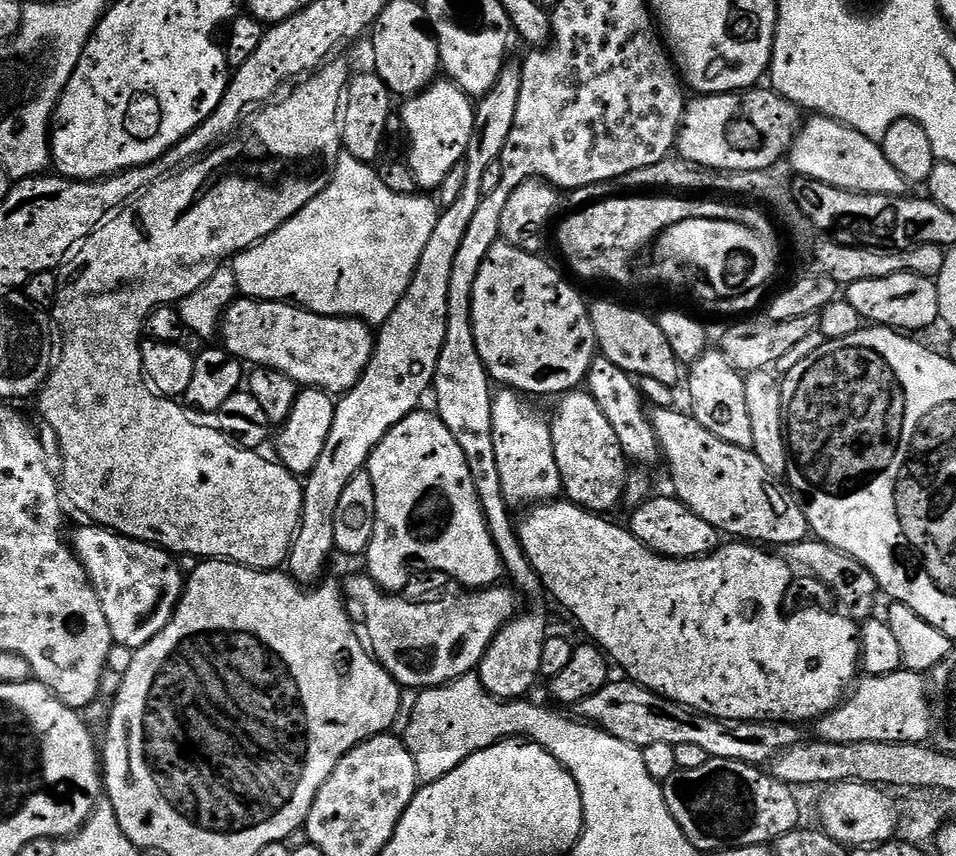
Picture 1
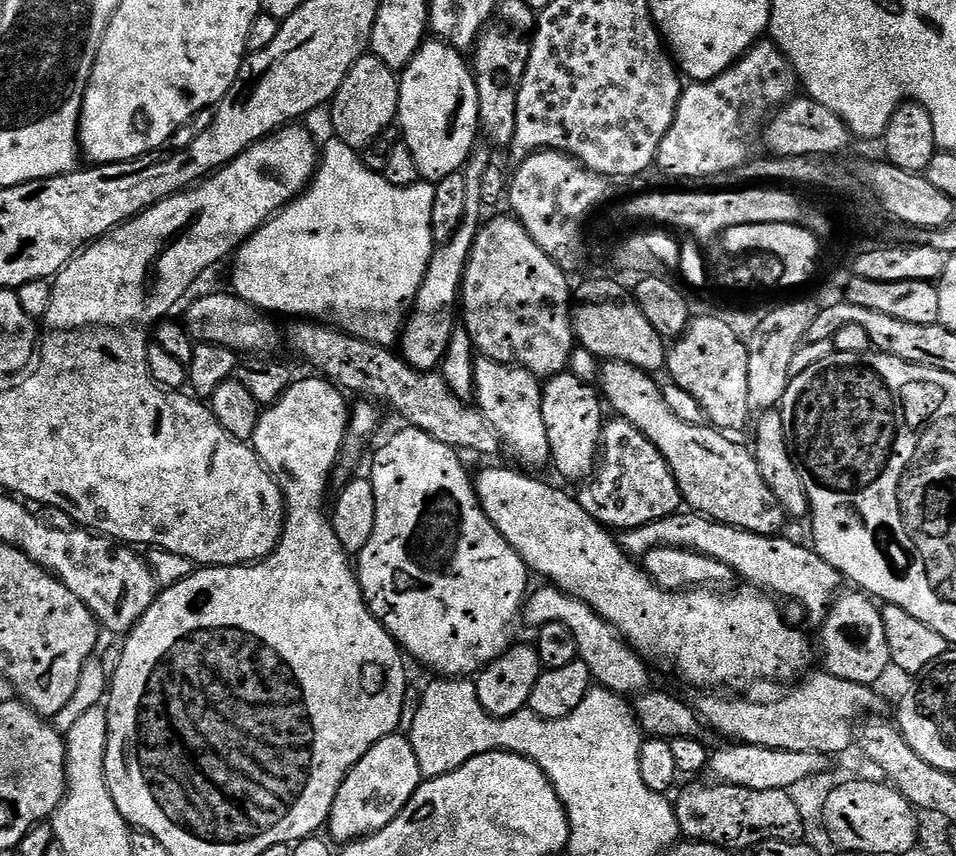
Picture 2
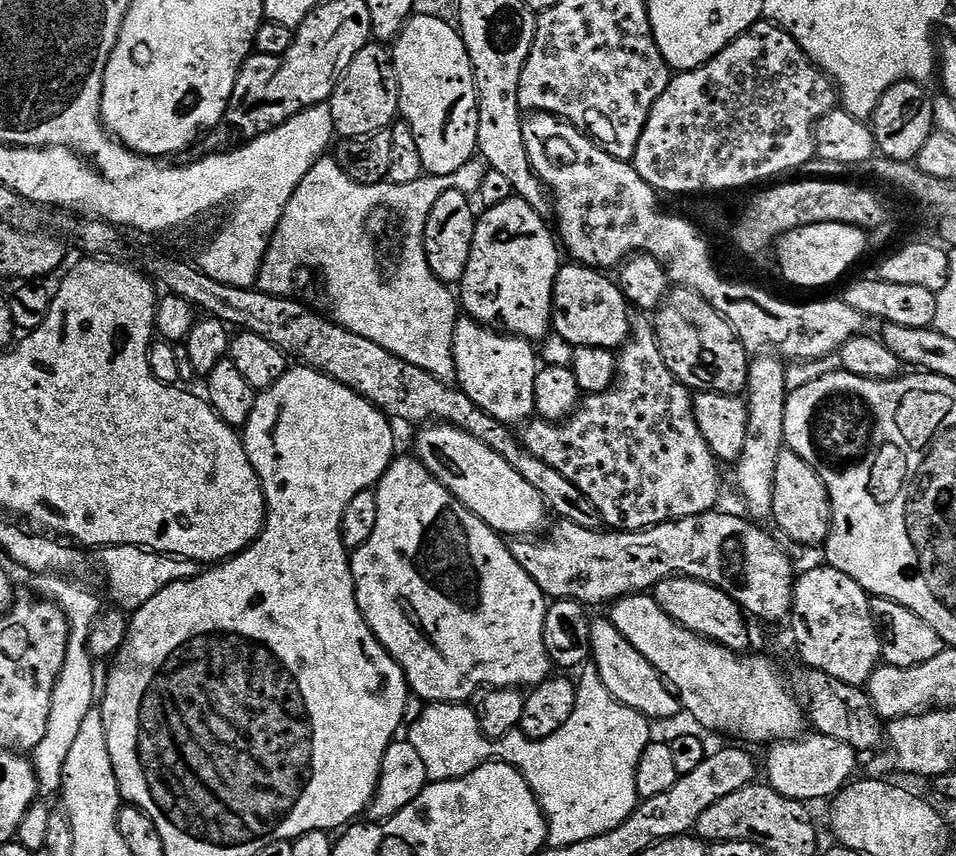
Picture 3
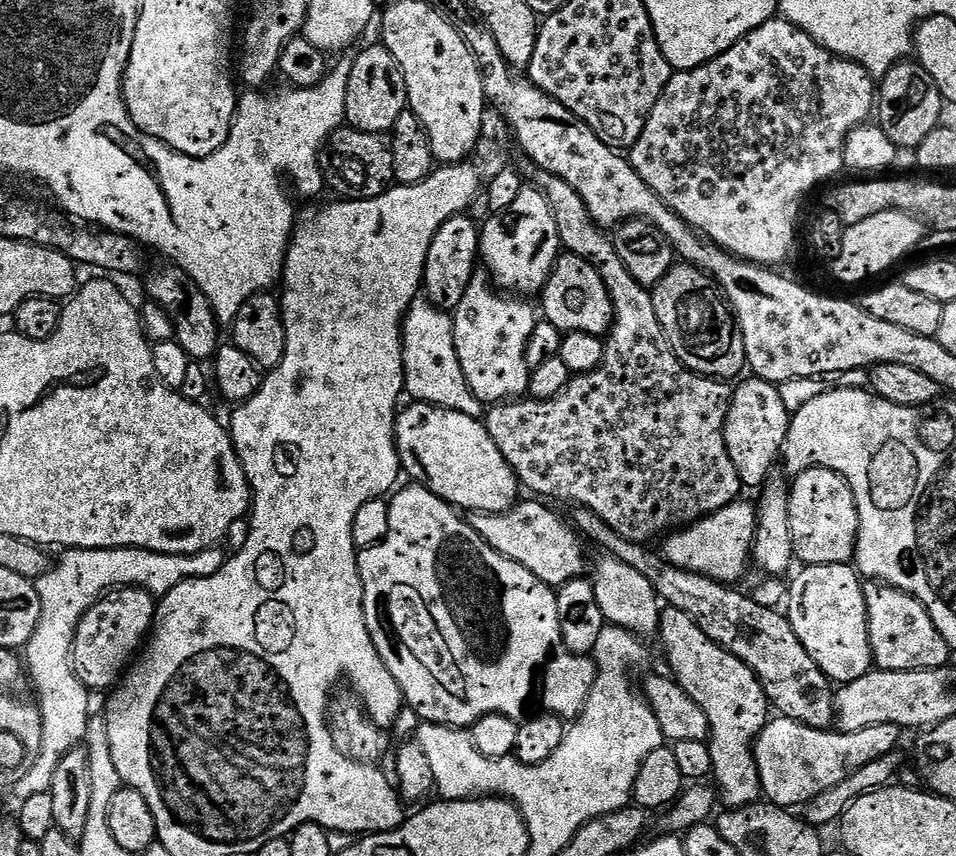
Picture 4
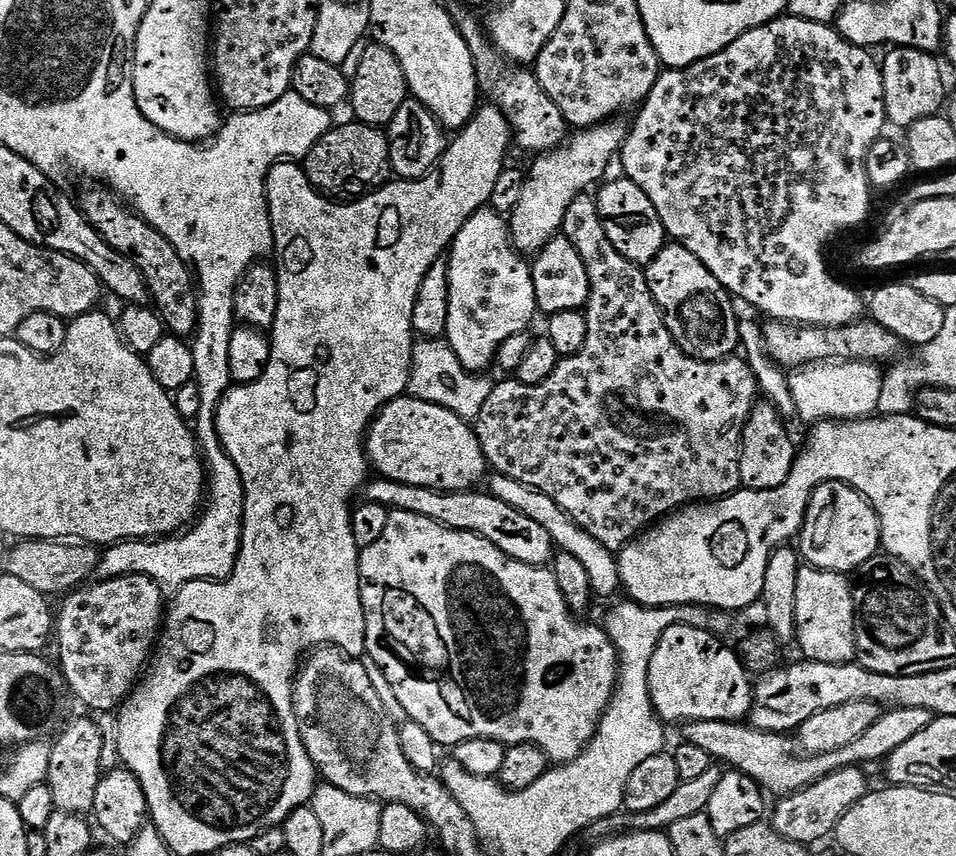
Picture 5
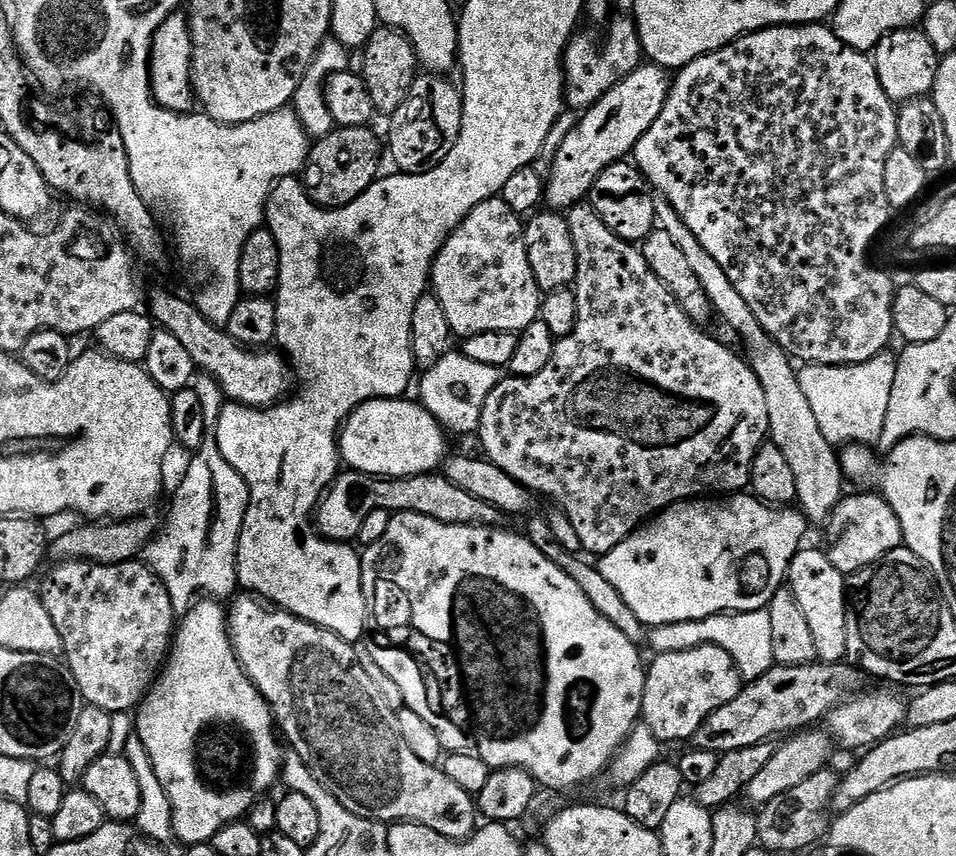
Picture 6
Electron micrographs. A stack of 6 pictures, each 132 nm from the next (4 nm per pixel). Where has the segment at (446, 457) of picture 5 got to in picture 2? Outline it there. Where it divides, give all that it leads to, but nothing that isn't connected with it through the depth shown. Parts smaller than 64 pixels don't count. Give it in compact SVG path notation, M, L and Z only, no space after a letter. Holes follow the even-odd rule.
M488 468L480 477L477 475L474 487L482 510L500 531L502 538L510 542L512 549L520 555L529 570L535 575L537 572L538 575L545 576L549 585L559 588L567 596L590 605L606 622L610 622L610 626L616 628L645 661L668 660L669 666L686 683L704 688L700 690L720 690L723 684L742 679L744 668L750 675L761 676L764 680L795 681L813 667L811 642L802 633L784 625L784 620L776 609L777 601L771 595L751 586L741 587L741 592L732 590L727 594L703 588L678 592L659 588L643 567L637 561L635 564L632 561L635 559L621 548L619 539L603 524L590 518L586 510L582 510L579 499L572 497L571 500L562 489L551 488L550 485L535 480L532 477L535 475L520 472L515 472L512 468Z

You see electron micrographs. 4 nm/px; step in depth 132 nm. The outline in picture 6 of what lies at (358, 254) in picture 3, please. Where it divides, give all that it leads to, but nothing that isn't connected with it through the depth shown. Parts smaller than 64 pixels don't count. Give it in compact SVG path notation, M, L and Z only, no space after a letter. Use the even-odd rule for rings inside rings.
M450 350L434 366L423 369L420 380L419 403L431 414L453 437L468 436L479 433L482 406L486 398L490 398L490 390L498 386L502 379L501 369L486 366L482 362L474 362L474 358L466 358L463 351Z

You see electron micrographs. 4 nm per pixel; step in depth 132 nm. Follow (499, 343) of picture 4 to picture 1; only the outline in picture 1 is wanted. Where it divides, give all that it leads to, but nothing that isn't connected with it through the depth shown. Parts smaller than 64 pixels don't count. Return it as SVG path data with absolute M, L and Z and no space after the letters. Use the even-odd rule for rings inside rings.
M501 387L492 397L494 454L498 457L502 494L508 505L516 510L523 504L535 506L555 501L562 492L562 478L558 474L558 462L554 458L551 423L535 416L524 405L524 400L525 397L516 389L506 387Z

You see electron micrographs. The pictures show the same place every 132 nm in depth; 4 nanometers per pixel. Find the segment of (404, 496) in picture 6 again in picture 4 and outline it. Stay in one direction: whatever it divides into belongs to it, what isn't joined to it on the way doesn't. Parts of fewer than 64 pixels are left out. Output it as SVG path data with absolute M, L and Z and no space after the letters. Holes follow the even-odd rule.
M536 498L521 499L505 512L473 512L467 517L468 525L479 534L498 554L526 566L542 582L563 586L583 577L584 548L581 537L556 512L547 508L547 503Z

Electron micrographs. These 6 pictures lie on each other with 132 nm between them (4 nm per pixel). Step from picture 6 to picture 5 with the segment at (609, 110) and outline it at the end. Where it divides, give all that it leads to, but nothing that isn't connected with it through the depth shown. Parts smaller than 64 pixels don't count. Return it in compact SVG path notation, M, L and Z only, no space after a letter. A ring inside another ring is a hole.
M605 122L595 128L577 131L572 134L576 136L569 135L560 147L533 159L536 161L533 162L532 169L529 167L526 172L526 190L522 193L516 209L510 213L512 241L519 252L540 252L546 242L561 235L570 202L574 202L576 196L585 195L591 189L588 188L591 184L599 185L609 175L608 167L619 157L624 139L629 133L627 127L623 128L616 123L620 122Z

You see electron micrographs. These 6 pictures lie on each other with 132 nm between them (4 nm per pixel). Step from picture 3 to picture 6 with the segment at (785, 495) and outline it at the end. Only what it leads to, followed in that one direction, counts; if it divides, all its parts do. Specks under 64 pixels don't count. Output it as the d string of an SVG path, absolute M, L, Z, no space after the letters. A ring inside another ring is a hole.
M845 495L836 504L836 509L826 521L828 528L828 545L826 551L830 562L838 566L838 570L851 574L878 562L890 550L901 547L904 535L900 529L894 510L884 501L883 495L851 496Z

